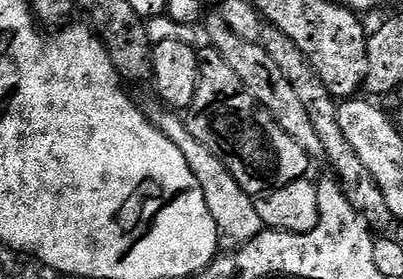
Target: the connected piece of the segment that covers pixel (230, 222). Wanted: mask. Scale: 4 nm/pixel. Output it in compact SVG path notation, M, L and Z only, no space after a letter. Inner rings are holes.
M159 107L156 113L150 114L150 118L151 123L170 139L173 147L177 147L181 155L185 155L185 163L189 163L205 195L205 207L209 207L209 215L213 215L213 223L217 223L220 238L224 242L232 241L230 244L238 247L246 241L252 241L258 233L264 232L265 227L261 223L261 215L257 215L257 207L252 194L246 193L239 186L237 179L233 179L233 175L225 167L225 163L221 163L221 159L217 159L217 155L213 155L209 147L193 139L193 135L187 130L186 120L178 112L166 107Z

